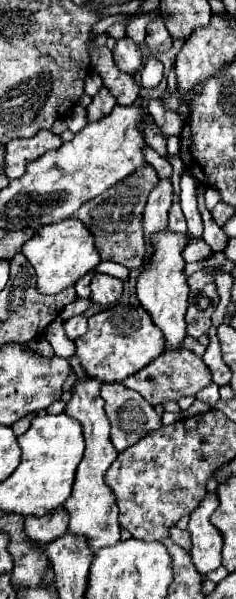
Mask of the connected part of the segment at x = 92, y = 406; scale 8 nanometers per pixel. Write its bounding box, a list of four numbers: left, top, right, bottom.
[66,380,120,552]

